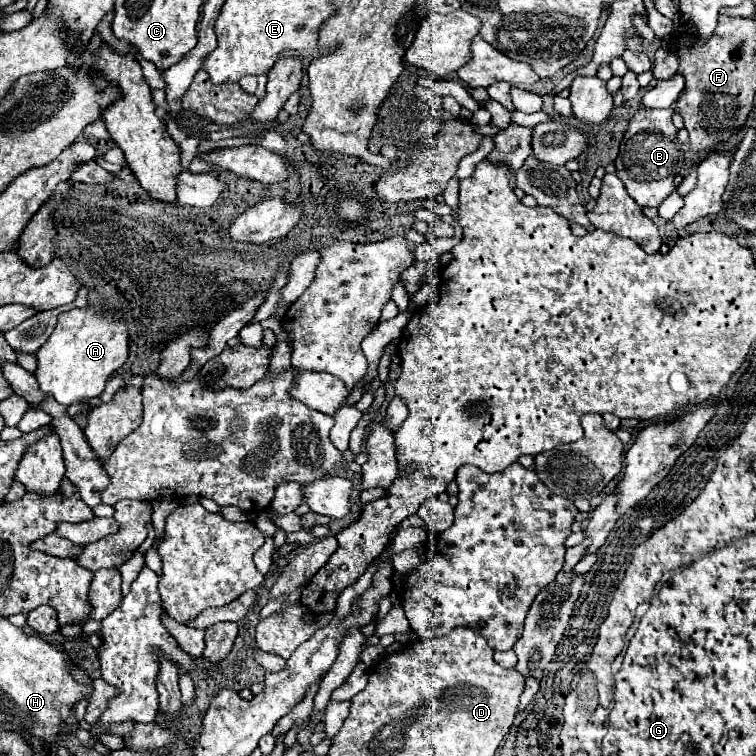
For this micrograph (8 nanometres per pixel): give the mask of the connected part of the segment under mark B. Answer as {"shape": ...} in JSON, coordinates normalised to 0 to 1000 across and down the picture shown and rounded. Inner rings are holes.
{"shape":[[[844,144],[844,149],[833,157],[833,168],[831,173],[825,176],[825,184],[823,184],[823,192],[820,192],[820,202],[812,213],[815,218],[815,231],[823,237],[831,258],[844,266],[849,274],[870,274],[886,255],[894,253],[894,242],[892,242],[892,234],[897,229],[902,229],[902,218],[907,216],[907,208],[905,208],[905,200],[894,184],[894,176],[897,171],[889,165],[889,144]]]}

